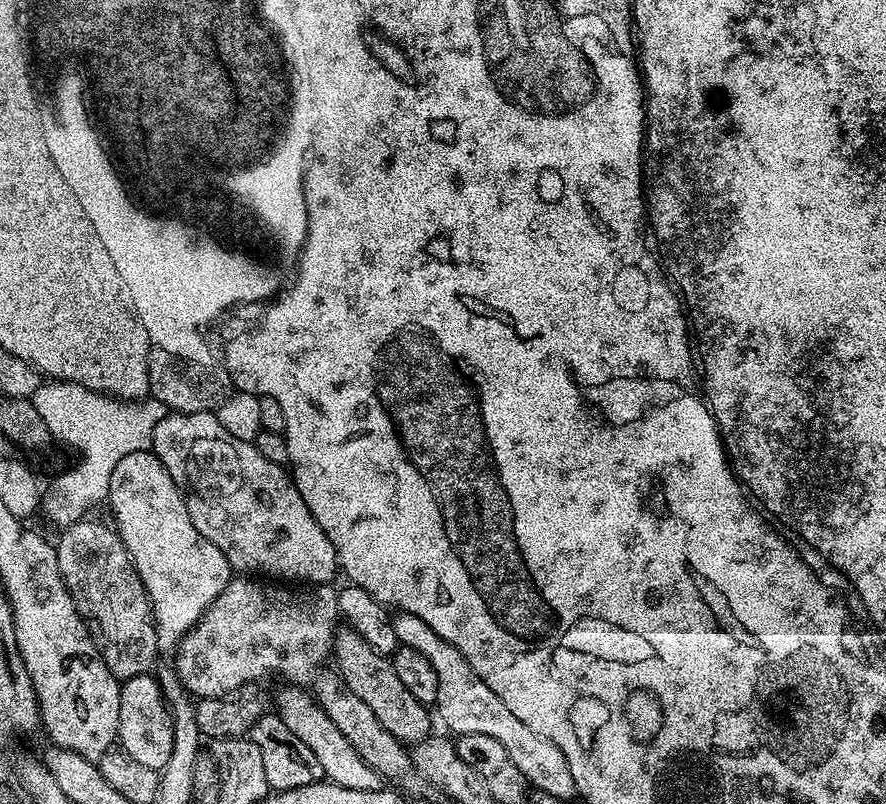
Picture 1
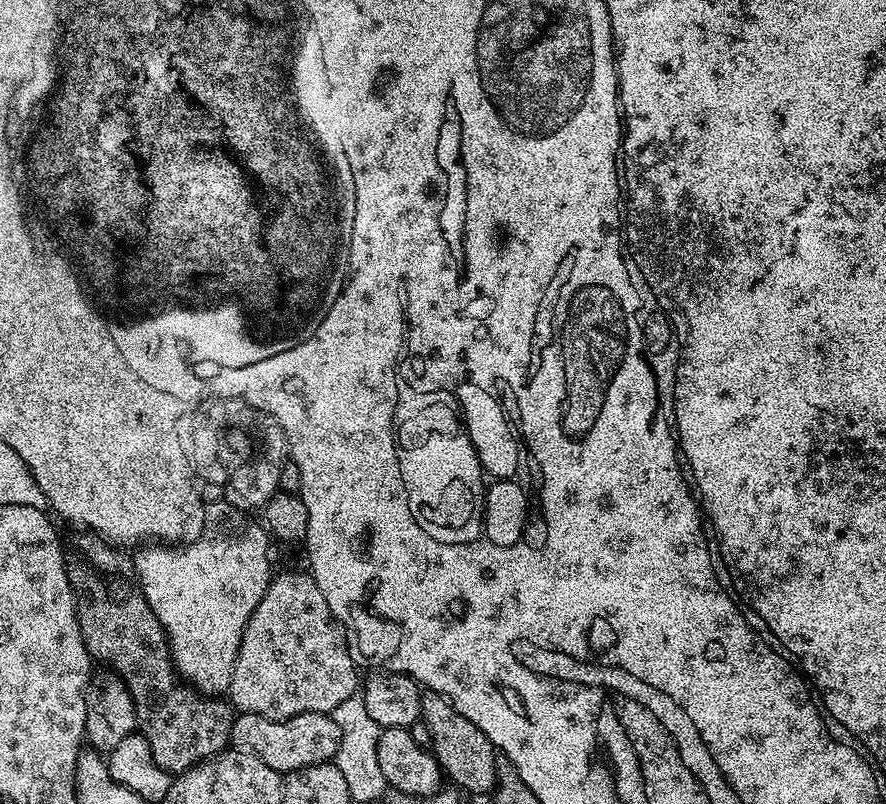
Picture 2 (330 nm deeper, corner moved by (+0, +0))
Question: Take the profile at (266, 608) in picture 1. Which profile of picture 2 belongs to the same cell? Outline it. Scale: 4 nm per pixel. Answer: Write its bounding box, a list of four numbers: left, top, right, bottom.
[226,571,358,720]

